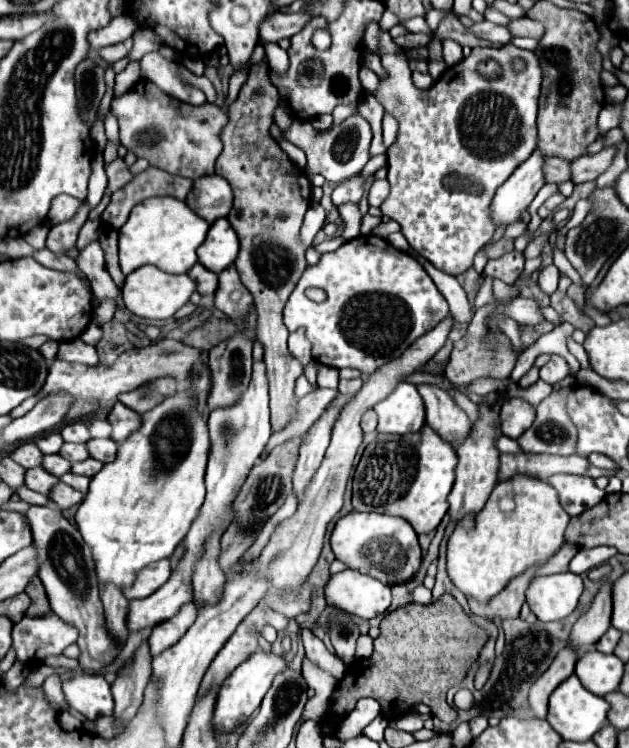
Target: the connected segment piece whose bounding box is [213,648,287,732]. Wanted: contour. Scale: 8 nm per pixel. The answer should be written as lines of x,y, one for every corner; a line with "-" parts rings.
261,648
255,652
253,658
245,660
245,664
239,664
233,670
233,674
219,688
219,696
217,696
217,704
215,704
215,714
213,714
215,730
231,732
235,726
245,722
255,712
255,708
261,704
261,700
267,694
267,688
273,684
275,676
281,674
285,668
287,668
287,660
285,660
283,654
265,652

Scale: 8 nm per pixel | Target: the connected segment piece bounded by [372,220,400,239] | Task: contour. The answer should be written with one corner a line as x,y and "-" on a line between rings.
390,220
387,223
381,222
378,226
376,226
372,233
380,236
380,237
384,237
383,238
387,238
388,235
385,236
385,234
391,234
393,232
397,232
400,231
400,226
399,224
397,224
397,222

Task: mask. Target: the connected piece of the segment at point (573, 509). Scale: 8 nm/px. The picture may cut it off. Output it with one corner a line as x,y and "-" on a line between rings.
557,474
547,480
559,494
561,506
569,516
579,516
581,512
597,506
605,498
605,490
599,490
595,482
587,476

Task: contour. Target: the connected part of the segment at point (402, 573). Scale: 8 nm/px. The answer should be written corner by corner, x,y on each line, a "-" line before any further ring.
353,510
347,516
339,518
331,534
331,548
335,552
335,558
345,562
349,568
359,570
361,574
369,574
389,586
413,578
421,564
421,548
413,526
403,518
393,518
377,512

